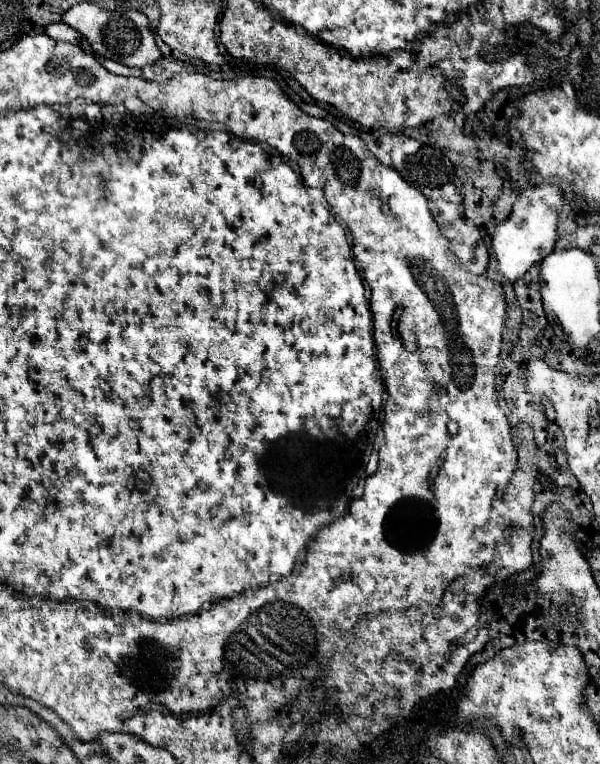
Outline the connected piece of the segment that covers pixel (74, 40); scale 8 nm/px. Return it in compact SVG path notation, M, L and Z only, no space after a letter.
M64 22L50 24L46 28L46 34L50 38L54 38L54 40L62 40L62 42L70 42L70 44L80 44L80 40L82 40L82 36L74 28L70 28L68 24L64 24Z

